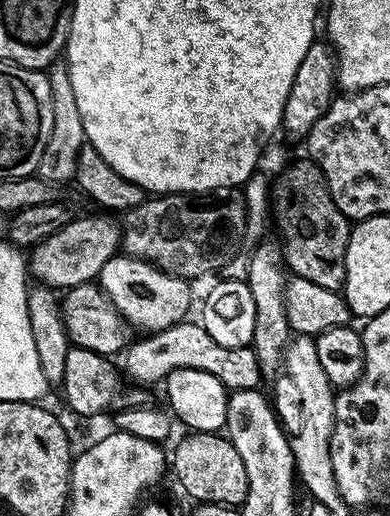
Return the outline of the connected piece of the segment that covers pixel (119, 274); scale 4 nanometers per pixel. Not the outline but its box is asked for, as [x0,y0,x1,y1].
[97,253,192,333]

